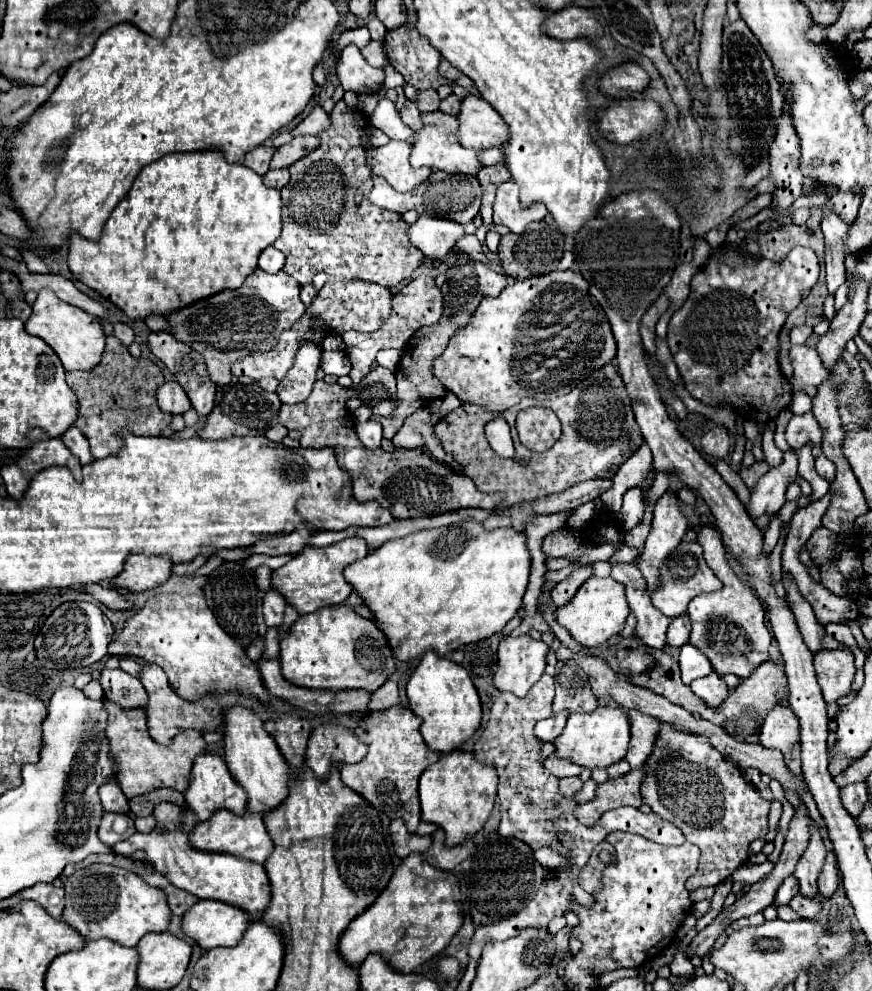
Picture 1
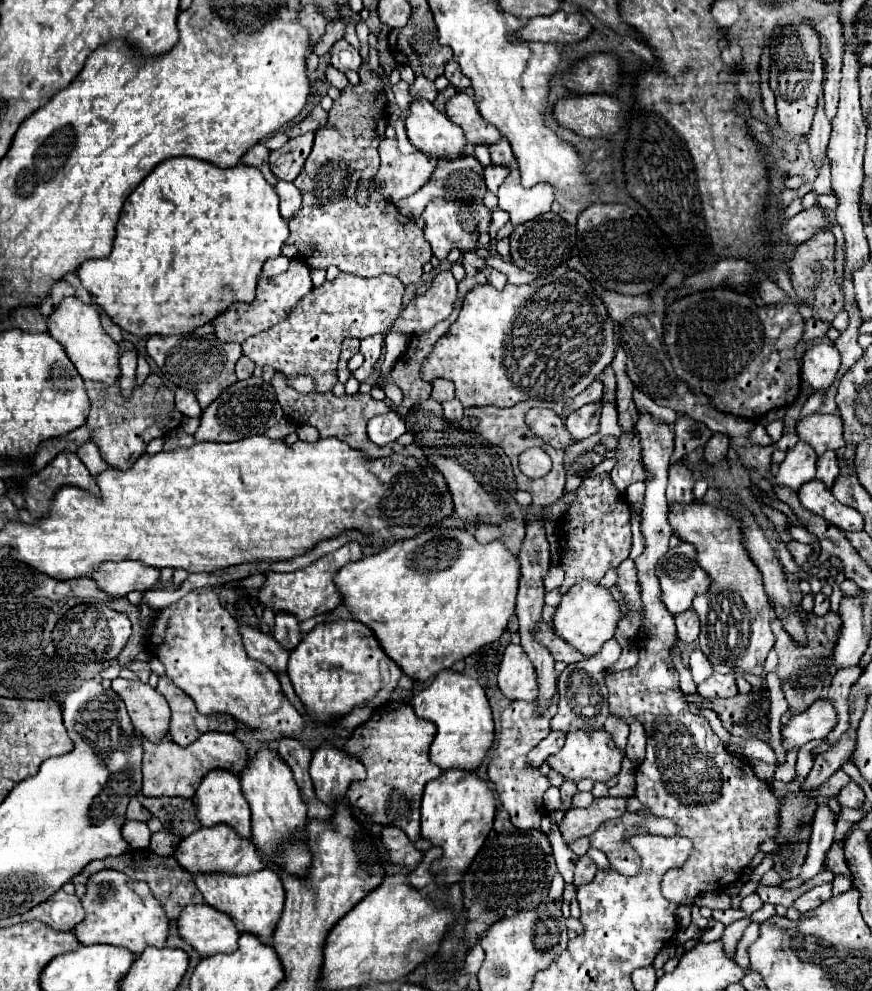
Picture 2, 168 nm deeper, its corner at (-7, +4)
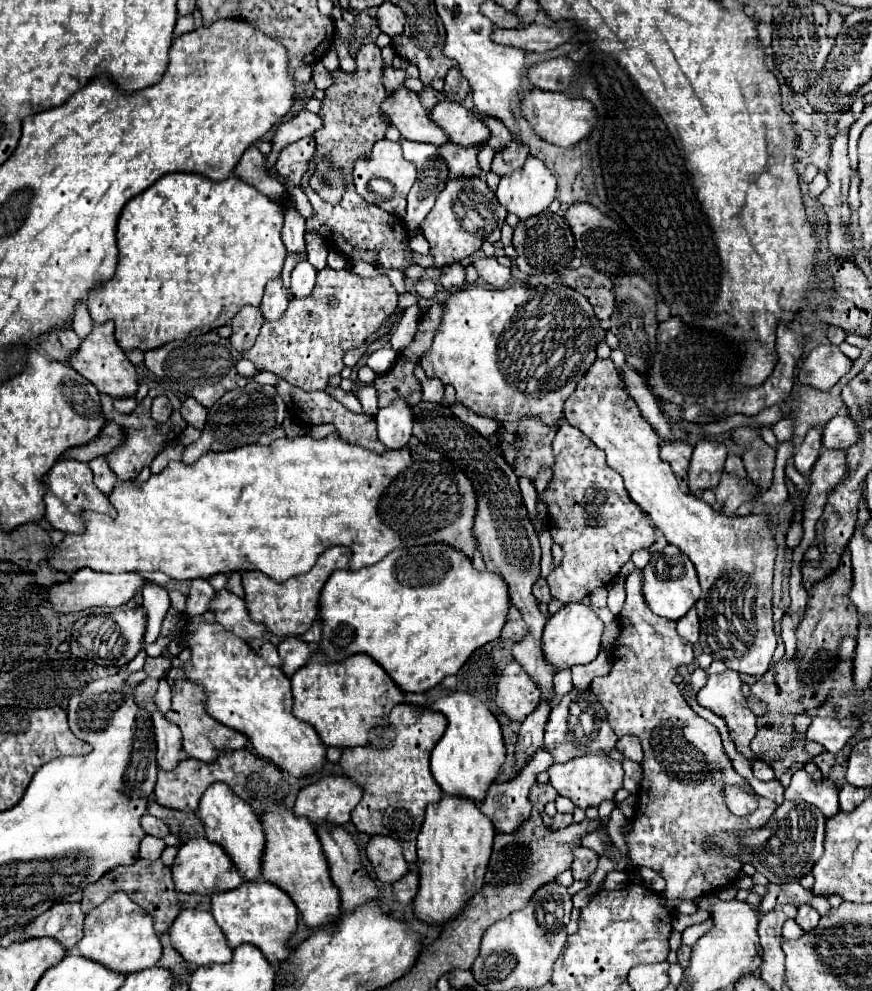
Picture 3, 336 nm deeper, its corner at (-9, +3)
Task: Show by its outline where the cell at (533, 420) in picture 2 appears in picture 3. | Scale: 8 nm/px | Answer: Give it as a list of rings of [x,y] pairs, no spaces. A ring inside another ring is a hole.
[[[570,423],[558,427],[554,449],[554,479],[540,495],[552,517],[552,537],[564,551],[562,563],[546,577],[550,593],[562,603],[588,597],[592,589],[608,585],[636,549],[654,543],[654,529],[640,507],[630,499],[622,477],[608,467],[604,451]]]

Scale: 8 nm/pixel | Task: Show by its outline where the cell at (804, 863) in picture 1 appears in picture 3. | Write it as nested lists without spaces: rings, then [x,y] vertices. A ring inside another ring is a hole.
[[[804,903],[804,905],[800,905],[800,907],[798,907],[796,923],[798,923],[798,925],[804,929],[804,931],[814,929],[814,927],[818,925],[818,919],[820,919],[820,915],[818,915],[818,911],[816,911],[812,905]]]

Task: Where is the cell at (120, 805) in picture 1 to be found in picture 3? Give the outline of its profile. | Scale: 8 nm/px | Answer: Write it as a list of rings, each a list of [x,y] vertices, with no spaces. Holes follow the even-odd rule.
[[[144,815],[142,819],[140,819],[140,823],[142,823],[142,827],[144,827],[144,831],[148,833],[148,835],[154,835],[154,837],[166,837],[170,831],[168,831],[168,825],[164,823],[164,821],[160,821],[160,819],[156,819],[156,817],[152,817],[152,815]]]

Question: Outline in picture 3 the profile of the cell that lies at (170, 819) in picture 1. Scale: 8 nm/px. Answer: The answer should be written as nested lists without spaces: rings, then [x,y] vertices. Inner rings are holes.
[[[246,881],[232,891],[212,893],[212,915],[222,927],[232,949],[236,949],[240,943],[252,943],[264,953],[270,963],[284,961],[288,957],[288,947],[284,947],[284,939],[288,939],[288,935],[296,931],[298,909],[290,895],[274,883]]]

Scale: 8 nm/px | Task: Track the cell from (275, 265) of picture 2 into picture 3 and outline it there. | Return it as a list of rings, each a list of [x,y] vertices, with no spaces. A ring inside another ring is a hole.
[[[282,275],[270,279],[268,285],[266,285],[266,293],[264,293],[262,305],[260,305],[262,311],[264,311],[266,321],[276,321],[276,319],[280,319],[280,315],[286,311],[288,303],[290,303],[290,293],[288,293],[288,289],[284,287]]]

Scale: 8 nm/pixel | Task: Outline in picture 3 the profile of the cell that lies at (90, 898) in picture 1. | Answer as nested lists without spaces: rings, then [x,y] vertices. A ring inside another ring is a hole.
[[[114,891],[100,907],[88,911],[84,921],[84,937],[78,941],[80,955],[100,961],[106,967],[128,975],[130,971],[140,971],[144,967],[152,967],[162,957],[160,937],[154,931],[154,917],[144,909],[128,911],[128,895],[124,891]]]

